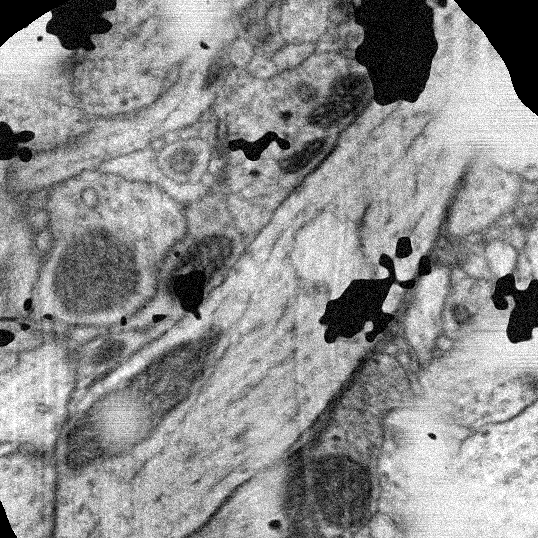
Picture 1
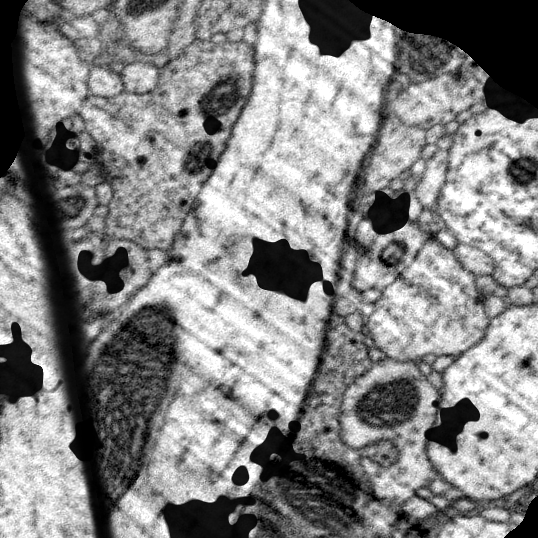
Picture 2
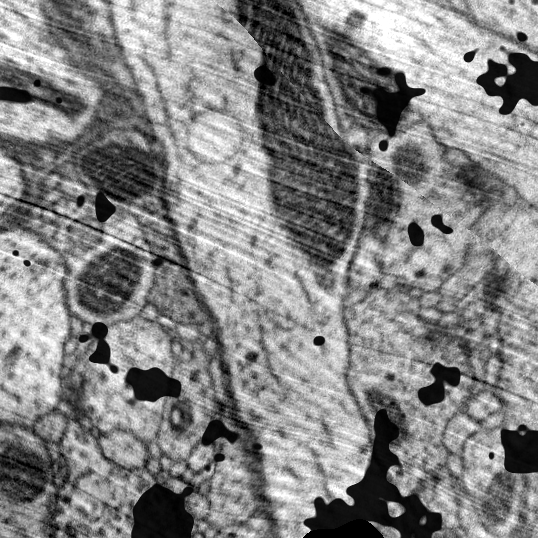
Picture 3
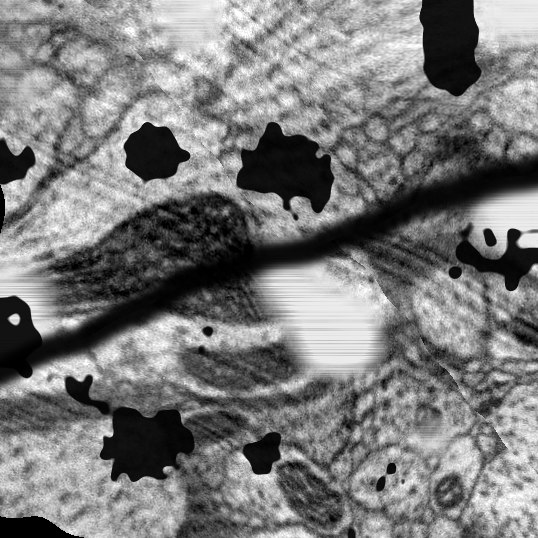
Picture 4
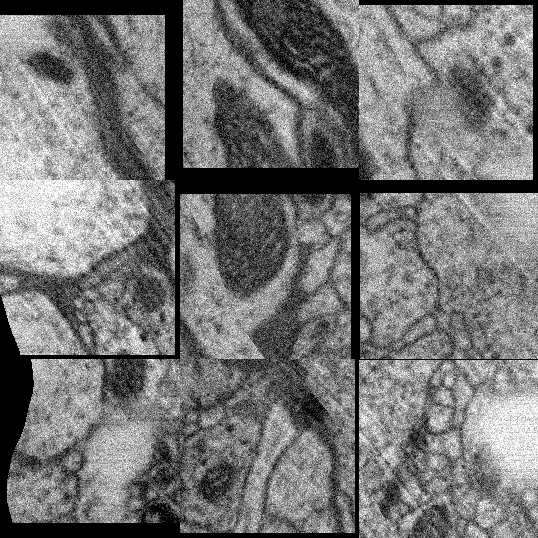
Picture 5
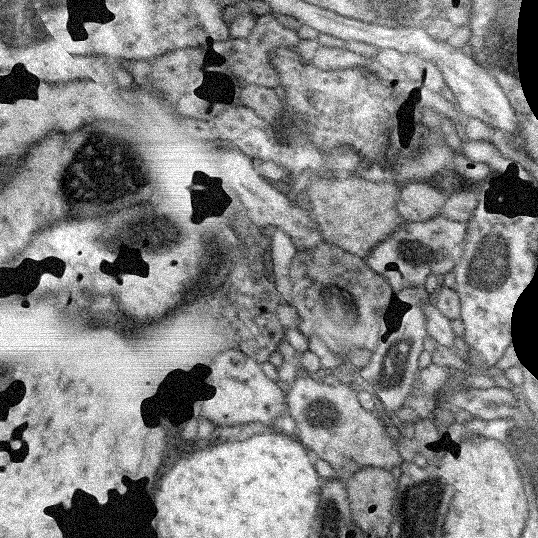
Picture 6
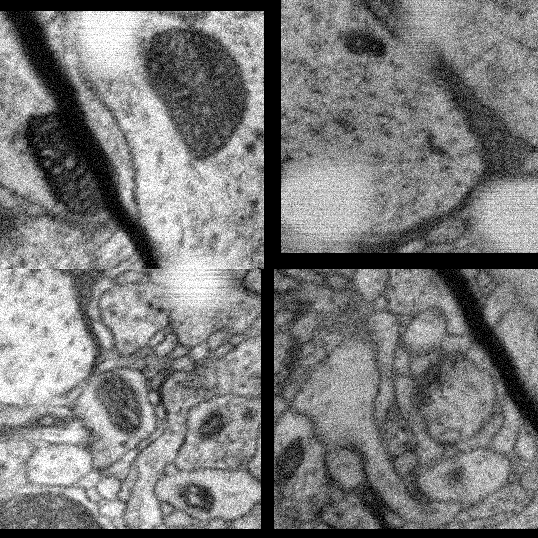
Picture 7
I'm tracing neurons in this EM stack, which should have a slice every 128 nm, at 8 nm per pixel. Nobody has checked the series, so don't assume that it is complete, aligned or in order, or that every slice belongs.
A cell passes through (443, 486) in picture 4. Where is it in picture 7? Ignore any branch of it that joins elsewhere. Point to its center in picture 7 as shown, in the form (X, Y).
(208, 495)

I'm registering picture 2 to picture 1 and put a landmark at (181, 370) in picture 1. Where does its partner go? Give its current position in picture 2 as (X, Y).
(134, 383)

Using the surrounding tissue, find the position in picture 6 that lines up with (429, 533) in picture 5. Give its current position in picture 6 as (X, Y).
(477, 77)

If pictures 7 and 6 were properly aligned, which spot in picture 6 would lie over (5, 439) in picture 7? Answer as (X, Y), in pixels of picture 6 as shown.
(340, 534)

